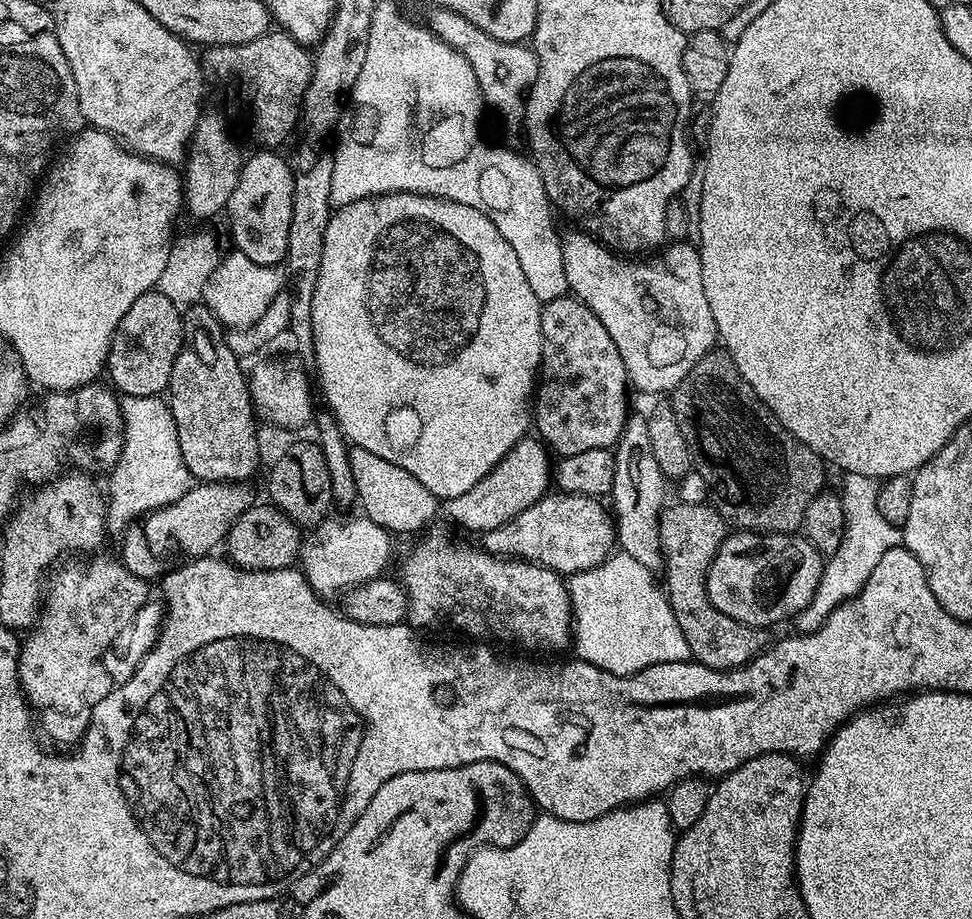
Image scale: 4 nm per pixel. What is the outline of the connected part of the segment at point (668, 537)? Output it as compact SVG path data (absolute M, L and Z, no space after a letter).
M669 503L660 513L660 541L664 551L662 587L682 626L686 646L691 659L720 672L729 668L741 668L749 660L764 651L770 643L769 633L763 628L751 628L718 610L710 602L706 590L706 578L710 566L726 535L724 519L711 503L681 504Z

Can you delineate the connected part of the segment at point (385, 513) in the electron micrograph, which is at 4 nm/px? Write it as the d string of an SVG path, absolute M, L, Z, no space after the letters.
M352 446L348 452L357 490L357 501L368 519L387 529L389 533L404 534L424 527L435 518L440 506L439 497L430 493L422 482L418 482L414 474L402 470L402 466L386 462L386 458L378 458L378 454L370 454L370 450Z

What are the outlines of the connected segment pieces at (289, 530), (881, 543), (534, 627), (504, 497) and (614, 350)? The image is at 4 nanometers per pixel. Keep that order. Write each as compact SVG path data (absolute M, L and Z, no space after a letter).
M271 502L253 503L234 522L226 541L227 559L237 568L250 568L253 572L291 568L300 559L302 529L275 504Z
M847 473L843 477L844 489L839 489L838 495L844 511L844 537L834 555L827 557L824 573L820 579L814 598L794 617L795 631L803 634L816 632L834 614L838 606L842 606L850 598L854 598L866 586L870 574L874 574L874 566L882 559L886 550L901 547L902 532L895 523L887 521L878 508L878 496L881 485L875 476Z
M432 532L413 546L398 576L408 595L408 620L417 629L452 627L468 636L493 636L508 644L525 644L528 648L541 648L544 652L560 652L567 644L569 647L573 643L574 613L565 577L541 564L493 556L483 547L455 544L450 537Z
M525 438L519 441L496 464L494 470L478 486L466 490L466 494L458 494L458 498L450 498L443 505L444 512L456 524L469 528L472 532L483 534L510 522L522 510L534 506L549 491L554 480L554 464L548 461L550 452L539 439Z
M571 294L547 301L540 309L540 321L542 354L538 387L534 392L534 428L540 431L539 439L555 455L557 452L560 458L582 454L582 450L612 448L620 441L630 415L628 371L622 362L622 354L618 354L618 346L614 346L614 338L610 338L606 326L598 322L598 314L594 314L594 310L590 310Z

